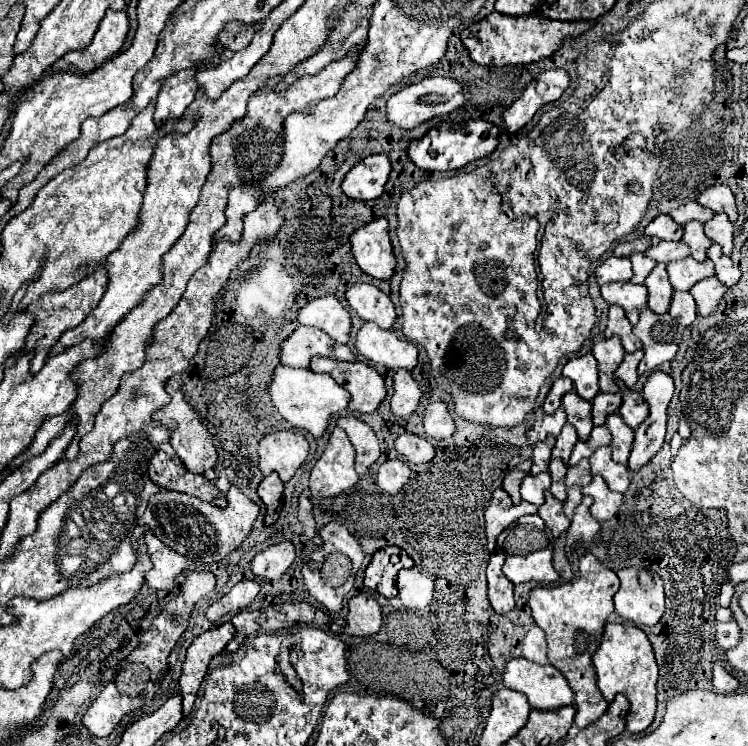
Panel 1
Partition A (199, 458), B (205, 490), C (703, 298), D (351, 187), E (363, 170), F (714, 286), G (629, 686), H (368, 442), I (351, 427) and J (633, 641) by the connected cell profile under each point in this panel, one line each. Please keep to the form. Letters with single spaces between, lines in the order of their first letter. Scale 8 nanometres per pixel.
A
B
C F
D E
G J
H I

